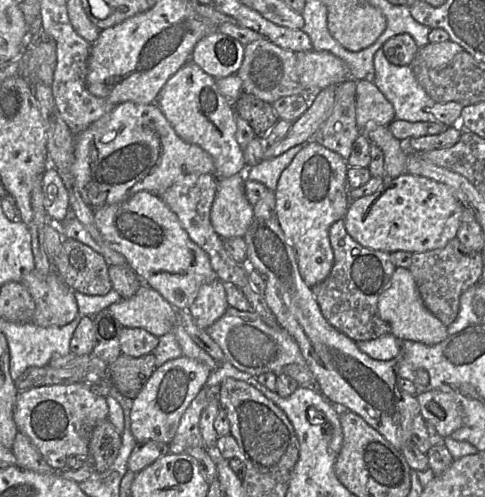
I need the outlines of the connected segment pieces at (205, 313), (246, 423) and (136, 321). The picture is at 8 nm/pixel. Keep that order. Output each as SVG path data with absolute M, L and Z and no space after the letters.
M216 280L201 286L188 312L196 325L206 330L219 320L228 308L225 284Z
M233 378L221 383L219 404L227 414L230 435L237 441L246 467L253 467L260 473L291 473L299 459L299 441L292 423L280 407L256 387Z
M146 284L130 298L107 308L124 328L143 328L158 338L173 331L177 310Z

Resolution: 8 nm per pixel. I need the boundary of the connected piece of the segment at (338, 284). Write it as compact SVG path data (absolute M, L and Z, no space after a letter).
M343 219L331 225L329 240L334 253L333 267L325 280L311 287L323 316L355 342L390 334L390 326L381 319L377 308L380 295L387 289L396 270L390 253L366 248L356 242L347 233Z

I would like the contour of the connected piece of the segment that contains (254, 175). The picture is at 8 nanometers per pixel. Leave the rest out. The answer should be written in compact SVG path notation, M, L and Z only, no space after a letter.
M306 144L296 145L278 157L262 160L257 166L247 168L245 176L251 181L264 184L270 191L274 191L281 173L288 167L293 158Z

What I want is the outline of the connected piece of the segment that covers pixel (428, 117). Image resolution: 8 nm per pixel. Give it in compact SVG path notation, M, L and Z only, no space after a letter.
M382 49L374 55L373 83L393 105L395 119L408 122L437 121L431 113L435 101L417 82L411 68L390 63Z

